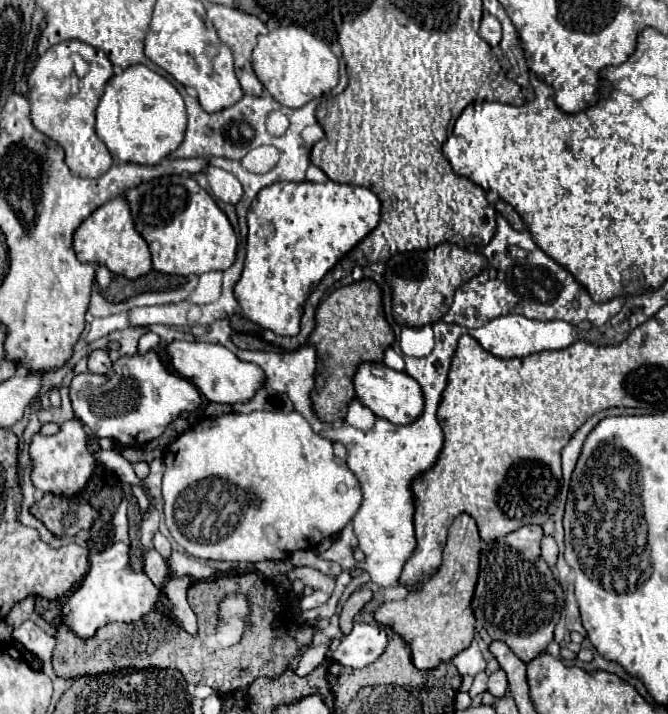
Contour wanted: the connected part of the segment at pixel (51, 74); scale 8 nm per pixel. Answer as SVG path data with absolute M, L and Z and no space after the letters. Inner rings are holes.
M67 40L61 44L51 46L35 64L33 72L29 74L29 104L31 104L31 120L39 132L53 138L57 144L63 146L67 156L67 166L73 174L83 178L99 178L103 176L111 164L113 158L95 134L95 108L99 104L99 98L103 96L105 84L113 76L113 64L105 56L103 50L93 48L79 40ZM71 54L79 54L89 64L89 74L85 76L85 88L81 88L77 94L71 94L69 84L73 76L73 60Z

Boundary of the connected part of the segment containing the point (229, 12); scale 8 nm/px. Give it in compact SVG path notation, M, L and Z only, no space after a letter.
M207 4L207 18L213 22L219 38L231 48L233 52L233 58L235 58L235 72L237 72L237 78L241 82L241 88L245 94L251 94L251 96L261 96L263 94L263 84L261 80L257 78L257 74L253 72L251 68L251 52L257 44L257 36L259 34L267 34L267 26L257 18L257 16L251 16L247 12L241 12L237 8L229 8L229 6L221 6L221 4Z

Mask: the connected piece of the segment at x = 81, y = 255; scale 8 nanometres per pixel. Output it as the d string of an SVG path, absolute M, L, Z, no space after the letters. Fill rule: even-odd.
M117 196L97 208L75 232L73 248L81 262L97 262L107 266L113 274L121 274L125 278L139 278L151 270L151 252L143 236L135 230L133 216L129 212L127 198Z

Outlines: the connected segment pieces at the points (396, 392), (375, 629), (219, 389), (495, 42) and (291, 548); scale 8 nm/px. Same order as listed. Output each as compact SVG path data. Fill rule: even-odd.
M365 362L359 366L355 374L355 392L361 404L365 404L369 410L375 412L377 418L385 418L393 424L411 424L415 422L423 412L423 390L417 380L413 380L405 372L395 372L381 363Z
M357 622L351 634L347 634L341 640L331 658L349 668L365 668L383 654L385 646L387 646L387 634L381 626Z
M171 342L167 346L171 366L177 374L191 380L199 392L219 404L241 404L249 402L255 392L259 392L265 384L265 372L251 362L241 362L229 348L221 344L207 344L207 342Z
M485 12L483 18L481 18L479 36L481 36L489 46L499 46L499 40L501 40L501 24L499 24L499 20L495 20L495 16L491 16L489 12Z
M231 412L213 420L205 420L169 444L163 458L167 466L163 476L167 528L187 554L203 560L251 564L259 560L285 560L291 552L315 548L321 540L339 534L343 526L351 522L361 504L359 482L347 468L345 460L333 454L333 444L327 438L315 434L309 422L299 416L299 412ZM237 490L245 490L245 500L233 502L233 492ZM233 504L243 504L243 510L231 508Z

